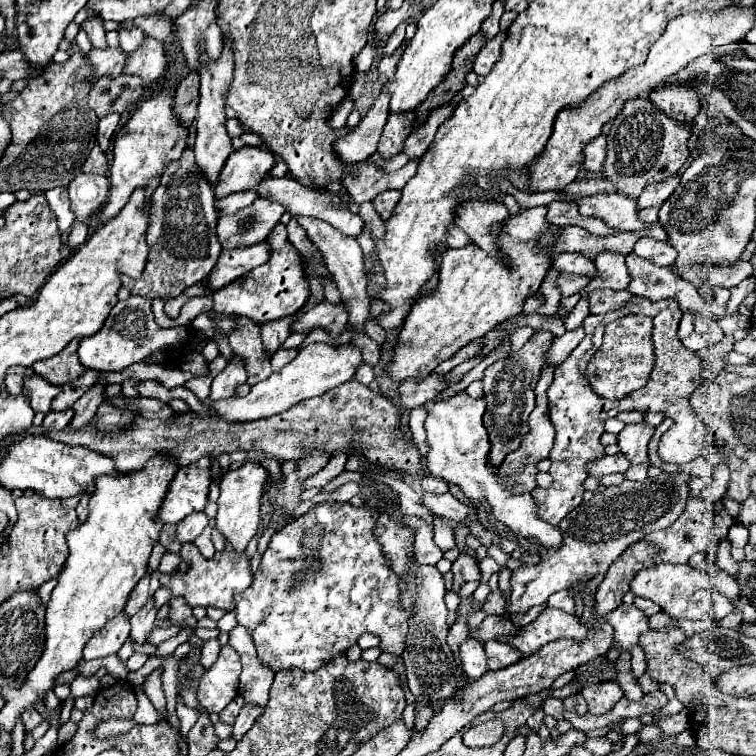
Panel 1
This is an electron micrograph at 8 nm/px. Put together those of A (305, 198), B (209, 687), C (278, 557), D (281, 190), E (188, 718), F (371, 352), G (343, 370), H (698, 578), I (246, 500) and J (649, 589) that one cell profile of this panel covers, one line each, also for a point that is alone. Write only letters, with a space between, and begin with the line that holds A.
A D
B
C
E
F
G
H J
I

